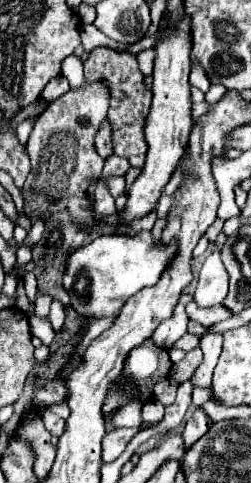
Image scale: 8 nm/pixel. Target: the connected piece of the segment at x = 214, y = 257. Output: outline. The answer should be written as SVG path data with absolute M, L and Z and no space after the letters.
M219 235L215 241L215 253L207 257L199 271L199 285L197 285L197 305L199 307L213 307L225 301L229 289L229 275L219 259L219 247L225 243L225 235Z

